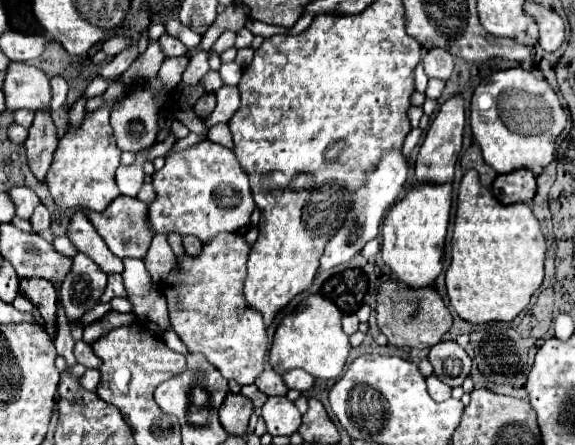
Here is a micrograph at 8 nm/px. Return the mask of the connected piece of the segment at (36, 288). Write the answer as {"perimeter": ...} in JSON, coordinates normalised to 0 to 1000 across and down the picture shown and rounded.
{"perimeter":[[[37,627],[33,654],[68,694],[71,712],[78,717],[78,739],[85,757],[92,762],[92,717],[96,717],[96,654],[89,631],[82,627]]]}

